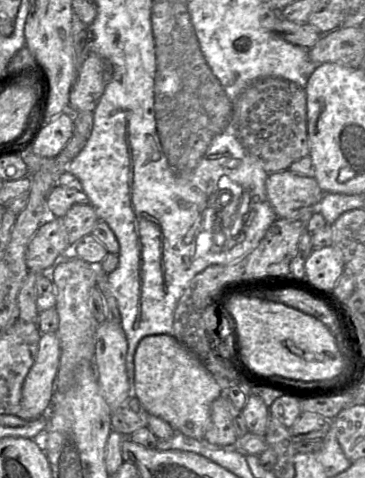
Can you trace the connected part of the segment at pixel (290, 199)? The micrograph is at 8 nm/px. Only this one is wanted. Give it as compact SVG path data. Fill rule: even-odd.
M290 170L270 173L266 195L277 217L289 218L302 208L317 208L324 192L312 175L299 175Z

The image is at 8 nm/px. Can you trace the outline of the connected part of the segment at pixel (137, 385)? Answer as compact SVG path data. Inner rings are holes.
M171 335L146 336L134 355L133 395L149 415L159 417L187 437L203 440L211 422L211 405L224 392L200 360Z

